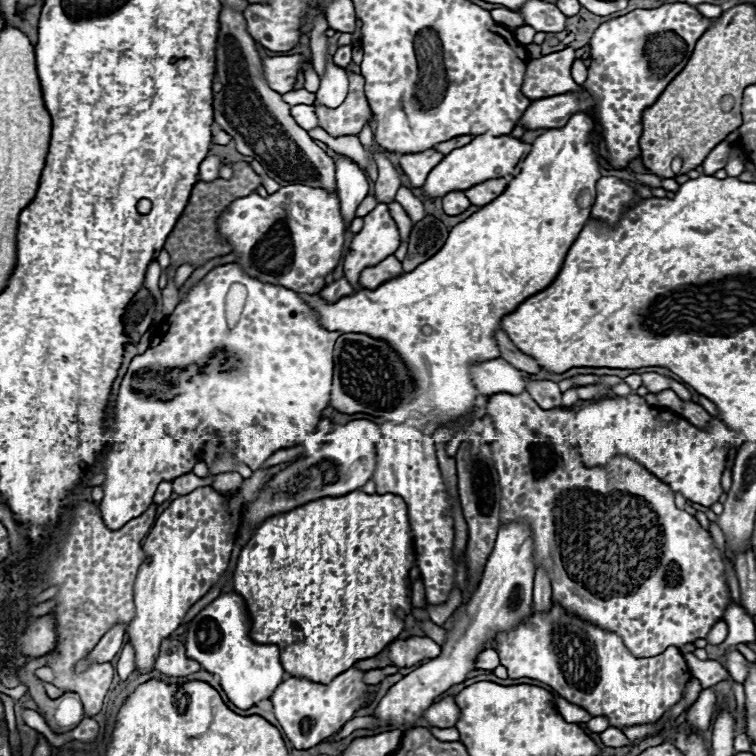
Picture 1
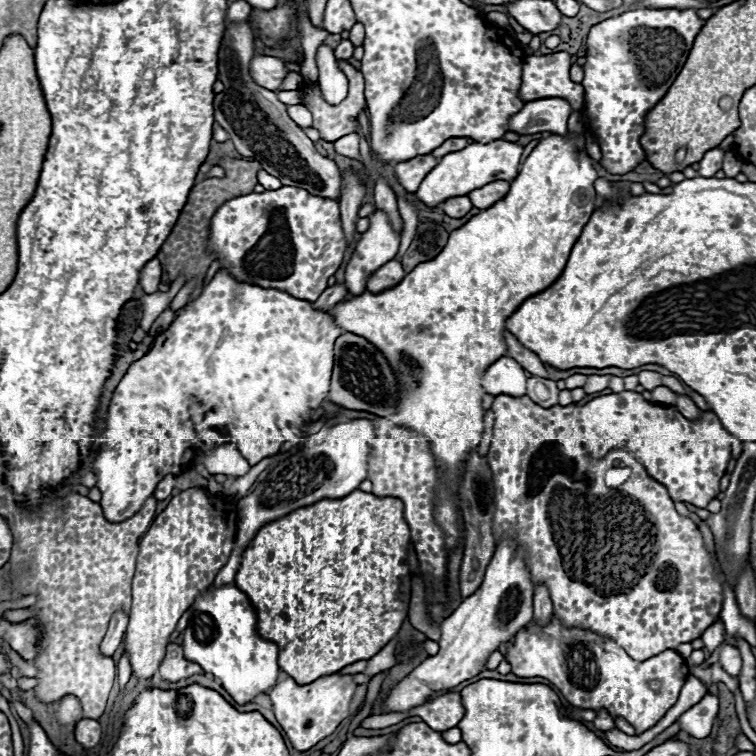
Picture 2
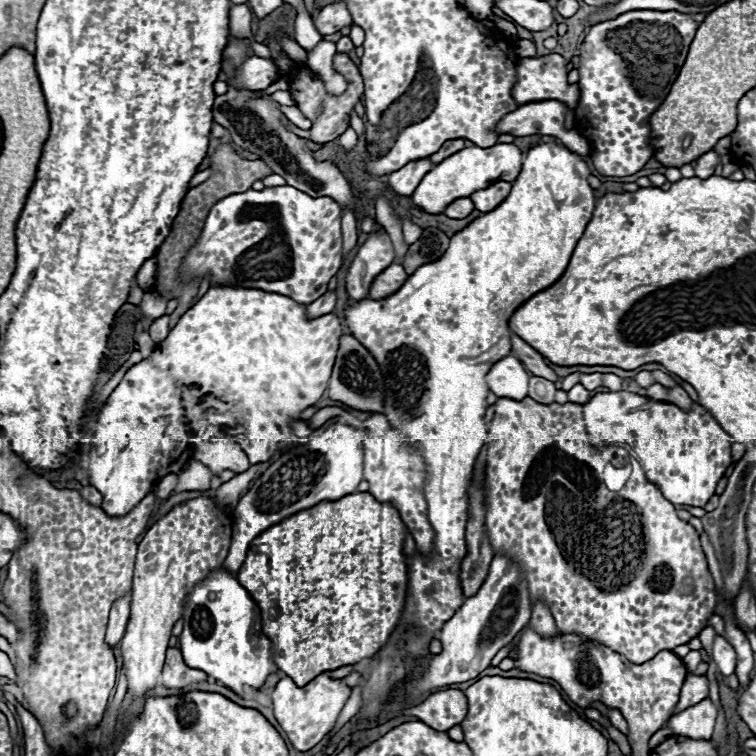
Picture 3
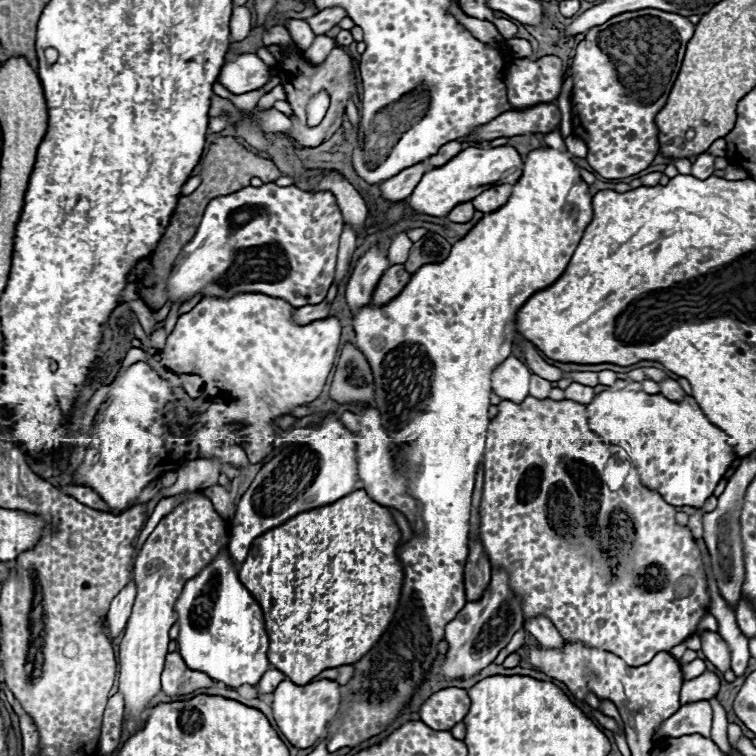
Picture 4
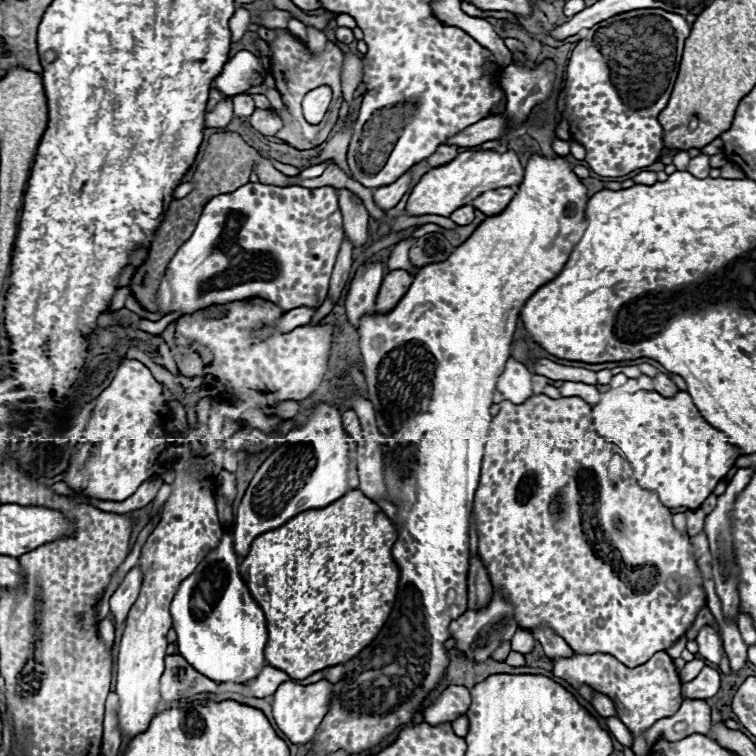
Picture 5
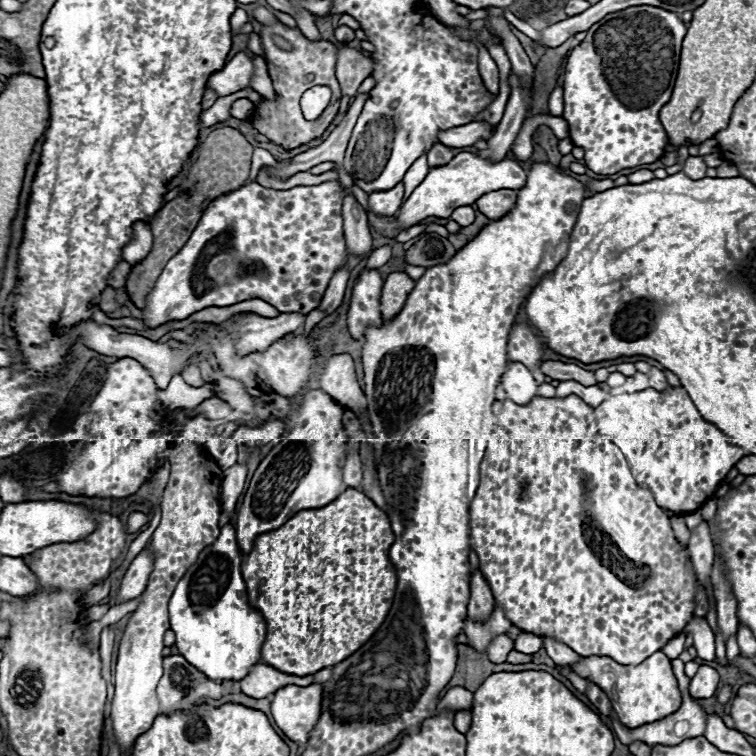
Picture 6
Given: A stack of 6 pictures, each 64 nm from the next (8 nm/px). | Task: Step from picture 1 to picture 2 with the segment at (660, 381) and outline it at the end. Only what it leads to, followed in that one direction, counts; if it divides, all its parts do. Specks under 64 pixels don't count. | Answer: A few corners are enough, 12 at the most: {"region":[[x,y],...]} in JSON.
{"region":[[640,372],[638,380],[644,390],[662,386],[658,372]]}

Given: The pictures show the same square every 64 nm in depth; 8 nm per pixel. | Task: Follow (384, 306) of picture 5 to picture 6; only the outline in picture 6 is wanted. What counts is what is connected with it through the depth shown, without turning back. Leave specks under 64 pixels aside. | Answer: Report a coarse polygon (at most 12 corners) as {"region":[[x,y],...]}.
{"region":[[404,272],[386,278],[380,312],[386,322],[400,314],[414,280]]}

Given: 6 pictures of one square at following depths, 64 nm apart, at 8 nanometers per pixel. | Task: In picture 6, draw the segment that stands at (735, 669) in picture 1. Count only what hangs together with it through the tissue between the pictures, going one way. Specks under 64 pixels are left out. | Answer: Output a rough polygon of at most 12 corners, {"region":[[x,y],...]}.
{"region":[[692,616],[682,632],[694,638],[698,658],[716,658],[714,632]]}

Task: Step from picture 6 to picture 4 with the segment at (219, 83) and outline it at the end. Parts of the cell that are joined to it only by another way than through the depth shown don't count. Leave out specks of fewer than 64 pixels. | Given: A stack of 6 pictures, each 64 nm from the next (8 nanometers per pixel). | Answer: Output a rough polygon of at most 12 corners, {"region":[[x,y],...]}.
{"region":[[256,54],[224,64],[218,82],[232,94],[258,90],[270,68]]}

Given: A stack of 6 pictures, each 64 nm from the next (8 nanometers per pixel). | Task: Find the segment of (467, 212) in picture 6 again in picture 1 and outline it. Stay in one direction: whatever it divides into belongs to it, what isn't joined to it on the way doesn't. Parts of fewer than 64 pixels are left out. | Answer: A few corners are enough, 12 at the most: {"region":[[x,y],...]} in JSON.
{"region":[[450,192],[442,198],[444,212],[458,216],[468,210],[464,192]]}

